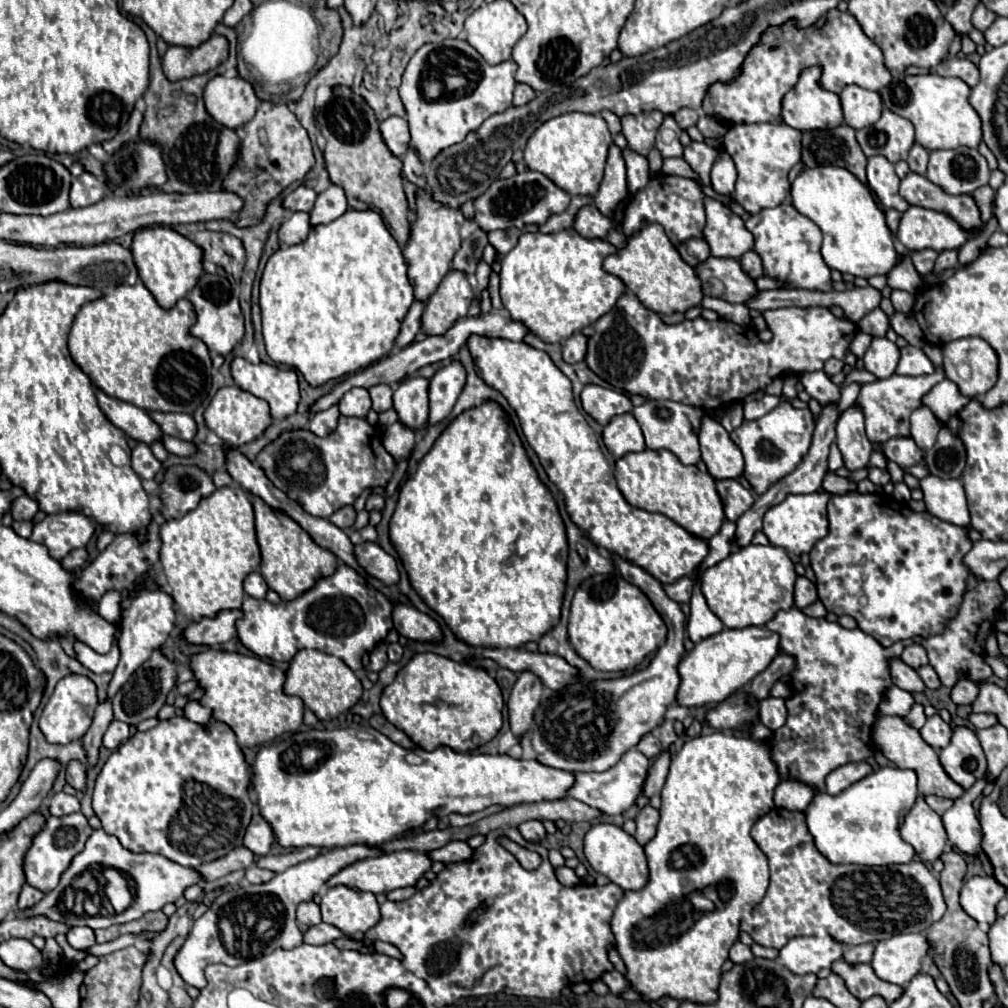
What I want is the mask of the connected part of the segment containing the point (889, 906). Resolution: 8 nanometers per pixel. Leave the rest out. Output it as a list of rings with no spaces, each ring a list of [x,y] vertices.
[[[771,809],[751,829],[751,837],[763,849],[769,859],[771,883],[763,901],[753,909],[751,917],[741,921],[741,929],[763,947],[781,949],[793,937],[815,937],[829,933],[845,945],[877,943],[899,933],[925,933],[945,913],[945,901],[941,895],[939,879],[921,863],[911,861],[907,865],[891,867],[863,867],[863,865],[833,865],[817,853],[813,839],[805,833],[805,815],[801,811]]]

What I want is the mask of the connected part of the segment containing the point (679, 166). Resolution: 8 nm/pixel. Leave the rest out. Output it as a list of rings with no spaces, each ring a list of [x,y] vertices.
[[[663,159],[661,173],[673,173],[673,175],[679,175],[679,177],[699,179],[699,173],[695,173],[685,159]]]

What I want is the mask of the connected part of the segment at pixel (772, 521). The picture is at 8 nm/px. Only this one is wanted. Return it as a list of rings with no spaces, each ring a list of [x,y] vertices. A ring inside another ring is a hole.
[[[809,493],[809,495],[787,495],[779,505],[773,505],[763,517],[763,533],[771,545],[785,549],[787,553],[809,553],[817,541],[829,533],[827,501],[831,493]]]

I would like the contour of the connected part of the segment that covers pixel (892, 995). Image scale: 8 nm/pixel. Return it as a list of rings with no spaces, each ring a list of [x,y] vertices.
[[[843,959],[841,961],[835,961],[833,967],[831,967],[837,975],[841,975],[849,987],[849,991],[859,999],[859,1001],[865,1001],[869,997],[883,997],[887,1003],[893,1003],[897,1001],[901,995],[903,995],[903,987],[899,985],[893,985],[893,983],[887,983],[887,981],[881,981],[873,967],[869,963],[861,963],[861,965],[847,965]]]

